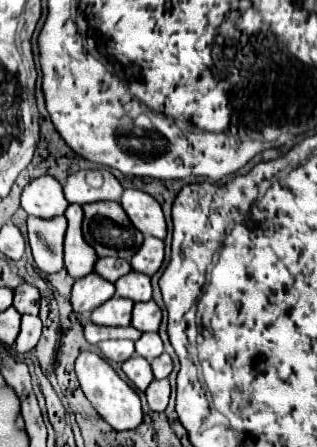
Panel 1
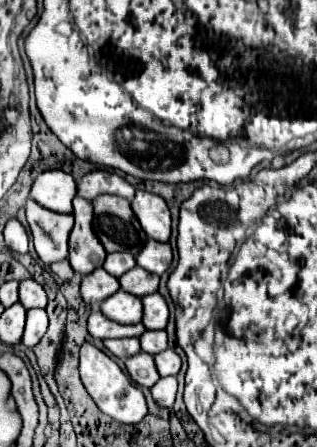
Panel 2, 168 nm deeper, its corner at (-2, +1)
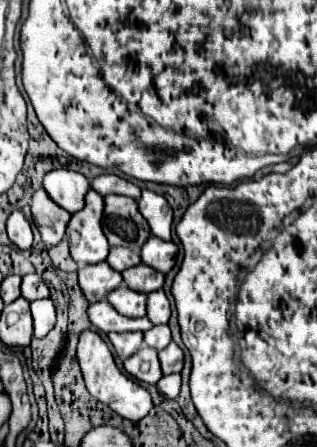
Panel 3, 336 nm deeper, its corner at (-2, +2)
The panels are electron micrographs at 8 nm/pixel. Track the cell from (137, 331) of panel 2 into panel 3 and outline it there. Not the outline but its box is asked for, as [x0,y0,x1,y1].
[89,300,153,332]

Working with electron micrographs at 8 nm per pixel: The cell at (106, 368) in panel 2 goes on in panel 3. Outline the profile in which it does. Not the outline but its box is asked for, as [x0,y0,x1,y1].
[77,330,153,422]

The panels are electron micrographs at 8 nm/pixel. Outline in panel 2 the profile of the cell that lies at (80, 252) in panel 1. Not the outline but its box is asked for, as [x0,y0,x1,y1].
[69,197,107,275]

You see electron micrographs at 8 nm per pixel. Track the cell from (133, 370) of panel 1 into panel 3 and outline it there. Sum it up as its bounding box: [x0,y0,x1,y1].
[123,346,163,384]

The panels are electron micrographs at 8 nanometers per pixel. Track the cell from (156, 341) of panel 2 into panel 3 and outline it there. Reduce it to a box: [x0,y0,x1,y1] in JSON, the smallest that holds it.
[145,324,171,350]

